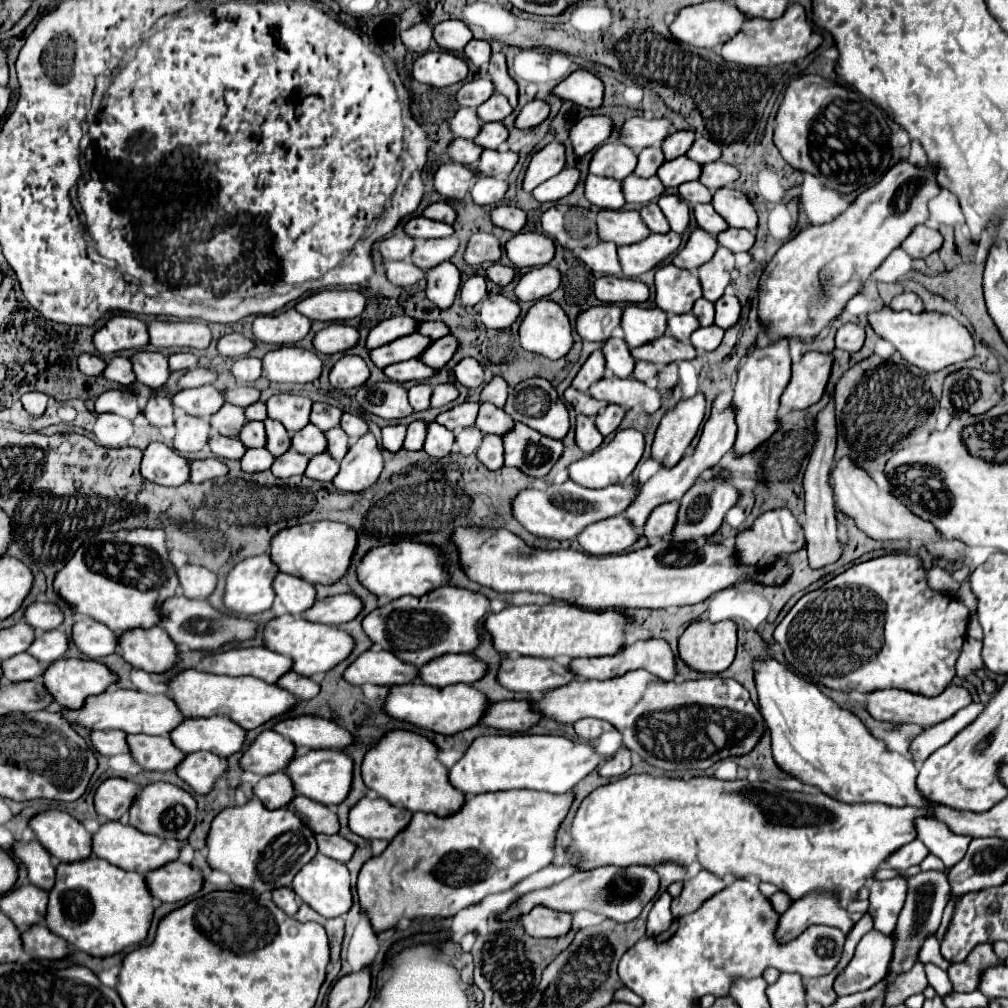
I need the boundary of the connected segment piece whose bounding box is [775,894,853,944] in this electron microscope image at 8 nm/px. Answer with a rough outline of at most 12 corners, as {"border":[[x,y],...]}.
{"border":[[809,894],[781,914],[775,940],[795,940],[813,924],[853,928],[827,894]]}

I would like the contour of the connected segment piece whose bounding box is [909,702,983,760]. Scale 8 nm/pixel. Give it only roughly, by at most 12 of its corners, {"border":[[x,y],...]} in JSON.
{"border":[[969,704],[945,722],[925,728],[913,738],[909,752],[925,760],[945,746],[969,722],[983,704]]}

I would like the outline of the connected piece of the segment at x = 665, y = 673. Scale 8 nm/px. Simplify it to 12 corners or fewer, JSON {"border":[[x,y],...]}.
{"border":[[665,640],[627,644],[615,656],[575,658],[579,678],[611,680],[647,670],[671,682],[677,662]]}

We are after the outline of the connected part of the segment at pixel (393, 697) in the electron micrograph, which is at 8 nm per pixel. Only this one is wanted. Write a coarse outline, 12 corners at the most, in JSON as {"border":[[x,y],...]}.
{"border":[[469,684],[393,686],[389,716],[437,734],[477,726],[487,696]]}

